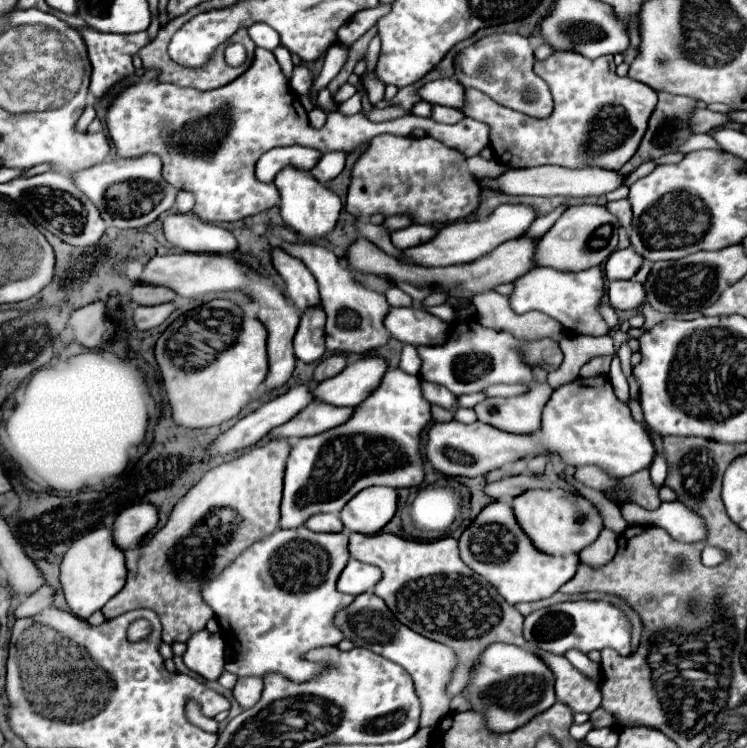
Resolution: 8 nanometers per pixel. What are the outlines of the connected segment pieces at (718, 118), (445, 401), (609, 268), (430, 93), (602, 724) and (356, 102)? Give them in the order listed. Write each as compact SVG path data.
M708 108L704 110L696 110L696 116L692 118L692 132L702 134L702 132L712 132L714 128L726 126L730 124L730 116L728 114L720 114L720 112L712 112Z
M422 380L422 382L420 382L420 388L422 388L422 396L424 396L430 404L436 404L436 406L442 406L442 408L448 408L448 410L454 408L456 396L454 396L452 392L448 392L444 386Z
M626 248L626 250L616 250L608 262L604 264L604 272L606 272L606 278L612 282L612 280L630 280L638 268L642 266L644 258L638 256L632 248Z
M450 78L428 82L420 90L420 96L430 104L442 104L458 110L462 110L466 104L466 88L458 84L458 80L450 80Z
M598 708L598 710L594 710L594 712L590 714L590 724L592 724L594 728L606 728L606 726L614 726L614 724L616 724L616 718L614 718L612 714L608 714L606 710Z
M354 94L350 100L346 100L346 102L342 102L340 104L340 112L342 114L358 114L358 112L362 112L362 96L360 94Z

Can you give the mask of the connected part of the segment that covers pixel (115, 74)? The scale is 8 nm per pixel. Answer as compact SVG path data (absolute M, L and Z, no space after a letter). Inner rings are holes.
M78 28L86 50L88 50L88 58L92 64L92 80L90 80L90 90L94 94L96 100L102 100L104 94L108 94L118 82L122 82L124 78L134 74L134 66L132 66L132 54L136 54L140 48L144 48L150 42L148 32L138 32L138 34L106 34L106 32L98 32L94 28Z

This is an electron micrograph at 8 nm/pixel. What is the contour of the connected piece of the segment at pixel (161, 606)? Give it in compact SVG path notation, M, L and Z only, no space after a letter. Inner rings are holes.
M268 440L266 446L252 448L248 454L236 458L234 462L222 464L206 472L202 480L194 488L190 488L190 492L184 498L180 498L180 502L172 508L166 524L152 536L152 540L148 540L146 544L134 550L124 552L128 578L126 578L124 588L112 600L108 600L108 604L102 608L102 614L106 616L106 620L116 618L128 610L148 608L158 614L162 622L162 640L166 644L186 642L194 632L202 630L206 622L214 616L212 608L204 602L200 594L202 580L216 578L246 548L270 536L272 532L280 530L282 478L284 478L284 464L286 464L288 452L290 452L290 446L286 440ZM234 512L242 520L236 520Z

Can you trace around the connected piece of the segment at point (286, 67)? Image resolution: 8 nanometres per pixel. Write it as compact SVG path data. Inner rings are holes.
M278 46L278 48L274 48L274 56L276 56L278 64L282 66L282 72L286 74L286 78L290 78L290 74L292 74L292 68L294 68L294 64L292 64L292 58L290 58L290 52L288 52L284 46Z

